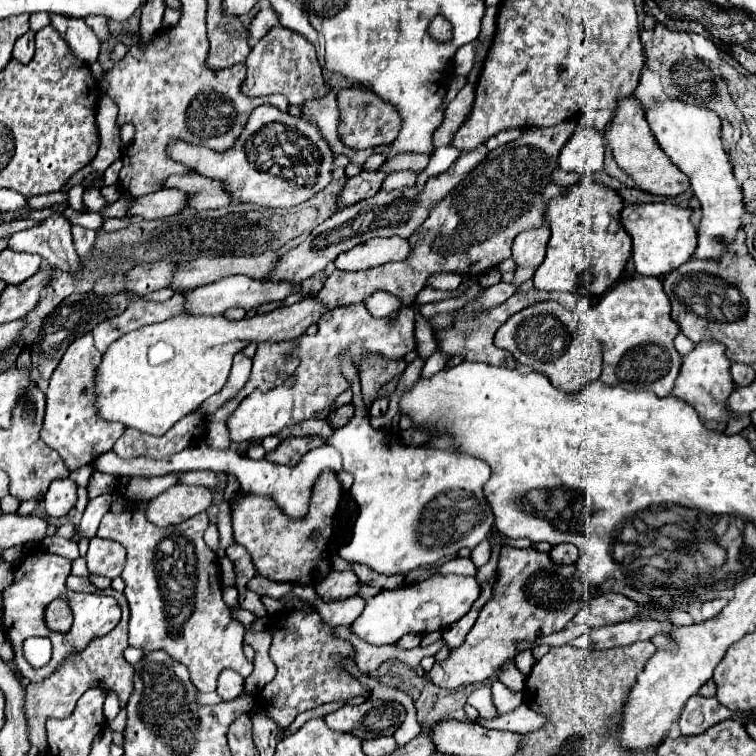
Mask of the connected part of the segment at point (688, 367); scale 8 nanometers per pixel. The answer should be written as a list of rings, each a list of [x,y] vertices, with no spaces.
[[[698,343],[694,347],[694,351],[690,351],[684,357],[680,375],[678,375],[674,391],[672,391],[674,397],[678,397],[678,399],[686,401],[688,405],[692,405],[702,421],[728,423],[732,419],[726,401],[730,397],[730,391],[736,389],[736,385],[732,381],[730,361],[726,359],[724,351],[726,351],[726,347],[722,343]]]

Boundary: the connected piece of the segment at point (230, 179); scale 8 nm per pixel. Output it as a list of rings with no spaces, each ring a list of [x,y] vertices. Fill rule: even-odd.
[[[260,105],[252,111],[234,147],[224,153],[190,145],[186,141],[170,143],[168,153],[196,173],[220,179],[236,199],[280,209],[296,207],[320,193],[330,183],[334,169],[334,153],[324,141],[318,125],[302,117],[284,115],[270,105]]]

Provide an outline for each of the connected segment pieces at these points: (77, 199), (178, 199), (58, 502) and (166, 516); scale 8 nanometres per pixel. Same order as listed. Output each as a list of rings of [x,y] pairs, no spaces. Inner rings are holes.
[[[81,185],[72,187],[67,193],[69,207],[79,213],[85,212],[85,206],[83,204],[83,194],[84,188]]]
[[[166,187],[156,193],[150,193],[148,197],[134,199],[130,213],[142,219],[166,219],[170,215],[176,215],[184,207],[188,207],[188,197],[184,197],[184,193],[178,189]]]
[[[70,479],[54,481],[44,497],[46,513],[50,517],[66,515],[74,507],[74,503],[76,503],[76,483]]]
[[[174,485],[154,497],[146,509],[148,521],[158,527],[178,525],[212,505],[212,491],[196,485]]]

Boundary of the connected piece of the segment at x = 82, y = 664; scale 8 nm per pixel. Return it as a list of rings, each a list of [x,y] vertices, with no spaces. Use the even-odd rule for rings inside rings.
[[[70,574],[66,579],[66,587],[68,590],[74,592],[84,592],[93,594],[110,595],[110,597],[116,597],[118,603],[120,603],[120,609],[122,609],[122,619],[120,623],[104,637],[98,637],[96,641],[92,641],[82,655],[72,655],[70,659],[64,661],[64,665],[58,667],[58,671],[54,671],[50,677],[46,677],[42,683],[36,683],[36,685],[28,685],[26,687],[26,697],[24,697],[24,713],[26,713],[26,723],[28,723],[28,741],[30,745],[38,747],[40,753],[46,753],[48,745],[46,745],[46,735],[44,735],[44,723],[46,723],[46,717],[60,717],[60,719],[66,719],[72,715],[74,711],[74,705],[76,701],[80,699],[80,695],[96,685],[96,687],[102,687],[102,689],[110,689],[110,691],[116,691],[118,693],[118,699],[120,699],[120,705],[124,707],[130,693],[132,693],[132,677],[134,677],[134,667],[124,659],[124,649],[128,647],[128,637],[126,637],[126,625],[130,621],[130,609],[126,605],[126,597],[124,593],[116,593],[112,587],[108,589],[99,590],[90,585],[90,582],[86,577],[78,577]]]

